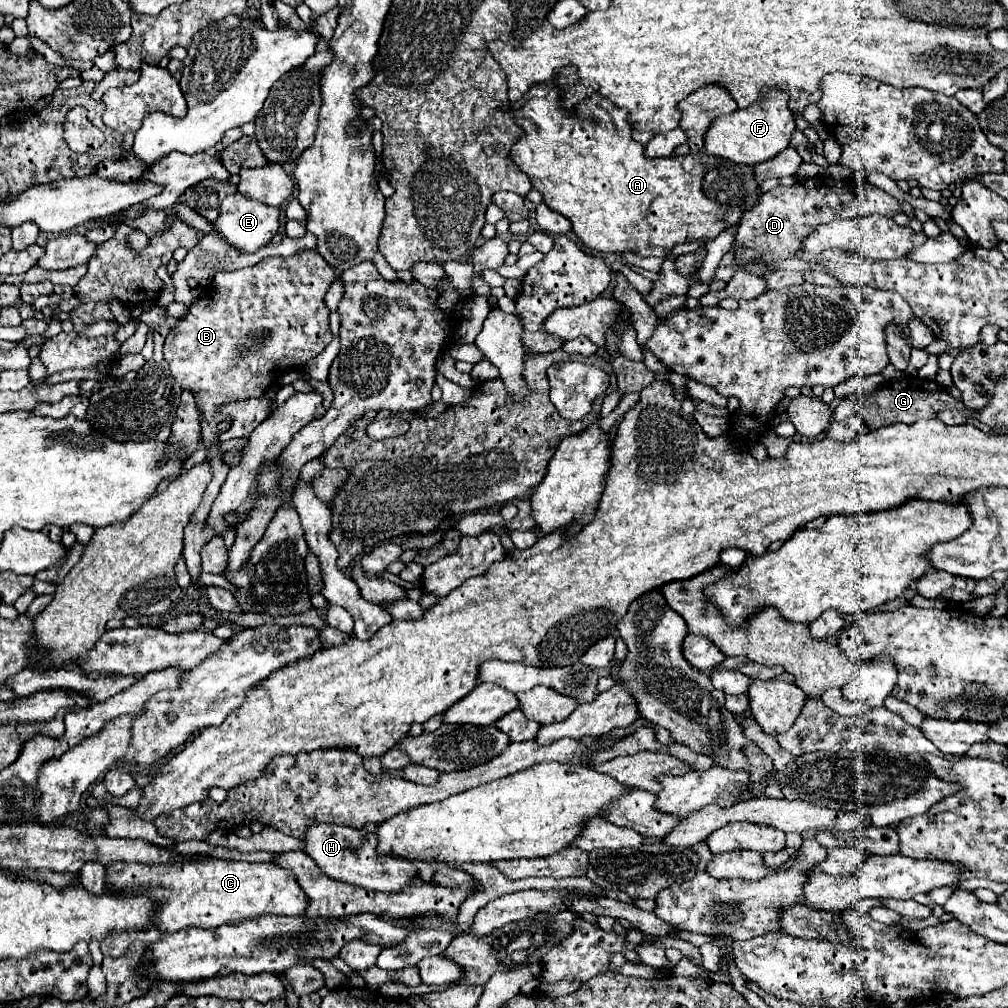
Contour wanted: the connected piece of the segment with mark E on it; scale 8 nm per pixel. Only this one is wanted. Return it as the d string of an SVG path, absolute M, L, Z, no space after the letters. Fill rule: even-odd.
M237 191L237 193L223 199L219 219L213 225L215 225L217 233L221 233L239 251L251 253L251 251L257 251L259 247L267 245L275 237L275 233L279 229L279 209L263 205L259 201L253 201L253 199L249 199Z

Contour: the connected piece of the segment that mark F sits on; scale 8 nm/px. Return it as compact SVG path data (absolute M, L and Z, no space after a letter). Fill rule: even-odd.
M765 87L755 103L751 103L747 109L737 109L729 115L721 115L713 119L711 127L705 133L705 149L709 155L717 155L723 159L729 159L733 163L743 165L757 165L763 163L777 153L781 153L795 131L793 113L787 107L787 93Z

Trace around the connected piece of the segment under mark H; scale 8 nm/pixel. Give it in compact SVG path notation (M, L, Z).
M321 823L315 827L307 827L307 835L303 837L303 851L317 863L317 867L331 879L339 879L363 889L399 893L403 891L415 877L419 877L419 869L405 859L395 857L379 857L375 847L375 833L365 833L361 829L343 827L335 823Z

